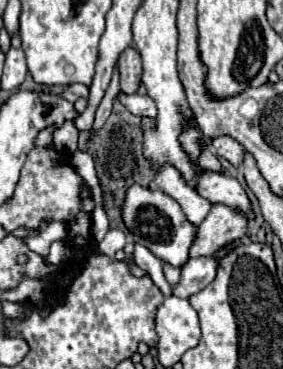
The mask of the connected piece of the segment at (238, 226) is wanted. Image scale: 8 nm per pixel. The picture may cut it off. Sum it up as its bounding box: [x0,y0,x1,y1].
[190,204,246,258]

